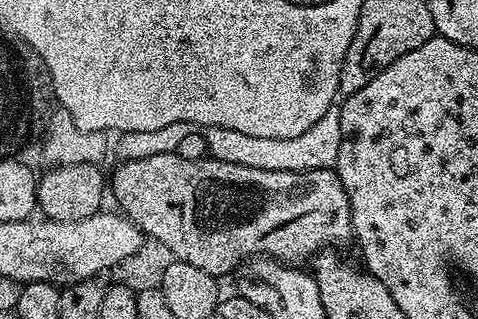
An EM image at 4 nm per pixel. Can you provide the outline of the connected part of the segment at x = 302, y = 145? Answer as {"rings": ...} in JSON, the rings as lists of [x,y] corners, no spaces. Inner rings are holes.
{"rings":[[[332,105],[317,121],[317,125],[305,129],[298,137],[249,137],[249,133],[237,133],[237,129],[220,127],[202,128],[206,154],[212,159],[229,161],[233,165],[245,165],[249,169],[267,169],[269,171],[312,171],[313,169],[334,168],[337,153],[341,149],[341,117],[339,107]]]}

